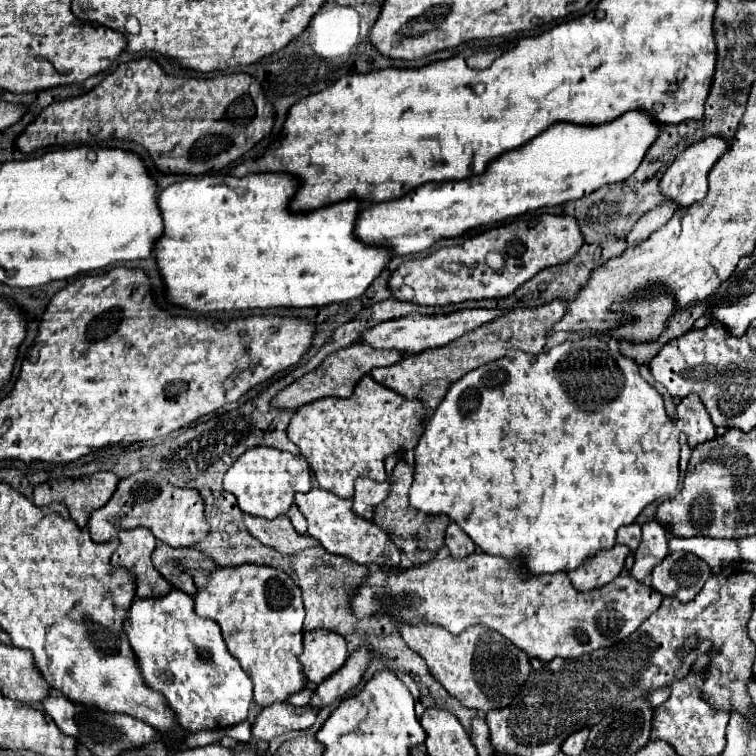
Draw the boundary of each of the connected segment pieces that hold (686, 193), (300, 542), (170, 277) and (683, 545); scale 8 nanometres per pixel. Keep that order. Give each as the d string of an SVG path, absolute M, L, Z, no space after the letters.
M712 136L712 138L704 138L704 142L696 142L696 144L688 146L688 150L680 152L676 156L676 162L672 162L672 166L666 170L666 174L660 180L660 188L662 188L664 196L674 200L680 208L686 208L692 202L698 202L700 198L704 198L708 192L708 172L716 164L716 158L720 158L720 154L724 154L724 150L728 150L728 146L730 146L730 142L726 138Z
M282 514L280 518L274 518L272 522L264 522L264 518L244 516L244 522L248 532L254 538L258 538L264 546L274 548L280 554L296 554L300 550L318 546L314 538L310 538L308 534L298 534L286 514Z
M248 174L244 178L234 178L234 176L202 176L202 178L186 178L182 182L176 182L162 190L158 194L158 208L164 220L164 230L160 240L154 242L154 258L158 272L164 280L164 296L166 302L182 306L186 310L194 310L200 314L206 312L220 312L220 310L252 310L252 308L314 308L314 306L328 306L334 302L348 302L354 298L360 298L366 288L372 284L372 280L384 270L384 266L390 262L388 250L386 248L372 248L364 246L356 236L354 236L354 224L356 224L356 214L358 214L358 204L356 200L352 202L336 202L332 206L326 206L324 210L314 210L308 214L292 214L288 210L288 202L292 200L296 192L296 182L288 174Z
M670 538L670 550L692 552L700 556L706 564L714 566L730 566L740 560L740 550L736 542L714 540L714 538Z

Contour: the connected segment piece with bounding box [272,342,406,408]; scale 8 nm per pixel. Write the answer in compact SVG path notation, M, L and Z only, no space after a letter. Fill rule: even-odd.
M354 342L348 348L342 348L334 354L330 354L326 358L324 364L320 364L316 370L304 374L302 378L294 380L290 386L286 386L274 400L272 406L276 408L300 408L312 400L324 398L324 396L340 396L340 398L348 398L354 392L354 386L360 382L360 378L364 378L366 374L370 374L374 368L380 366L392 366L396 362L400 362L406 354L400 354L398 350L372 350L372 346L368 346L366 342Z

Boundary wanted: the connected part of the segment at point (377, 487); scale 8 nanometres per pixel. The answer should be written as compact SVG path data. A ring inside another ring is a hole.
M358 478L354 488L354 512L366 520L372 520L374 508L390 494L390 482L376 482L370 478Z

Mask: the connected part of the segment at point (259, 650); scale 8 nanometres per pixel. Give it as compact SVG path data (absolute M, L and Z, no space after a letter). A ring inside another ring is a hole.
M252 564L216 568L210 572L206 592L196 592L194 602L198 616L218 622L230 654L248 676L252 674L258 706L286 702L292 694L304 690L306 678L298 662L303 651L304 605L300 588L284 570Z

